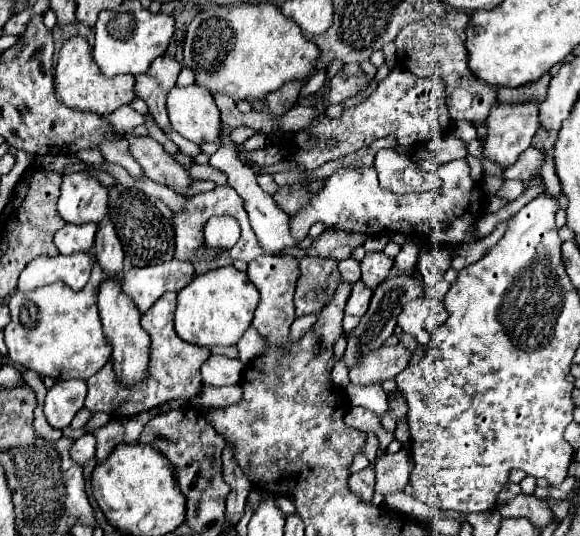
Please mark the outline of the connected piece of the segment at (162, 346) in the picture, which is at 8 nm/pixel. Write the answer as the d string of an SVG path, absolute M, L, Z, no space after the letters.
M175 292L163 294L141 318L141 326L151 336L151 352L149 352L149 366L147 366L149 376L143 382L137 382L133 386L123 386L123 382L119 382L115 376L113 362L107 362L95 376L87 380L87 388L89 388L85 398L87 410L107 412L113 418L135 416L139 412L161 406L169 400L191 400L201 392L203 382L201 382L199 368L211 356L211 352L209 348L187 344L177 336L177 332L173 330L173 312L177 306L175 300L177 300Z

